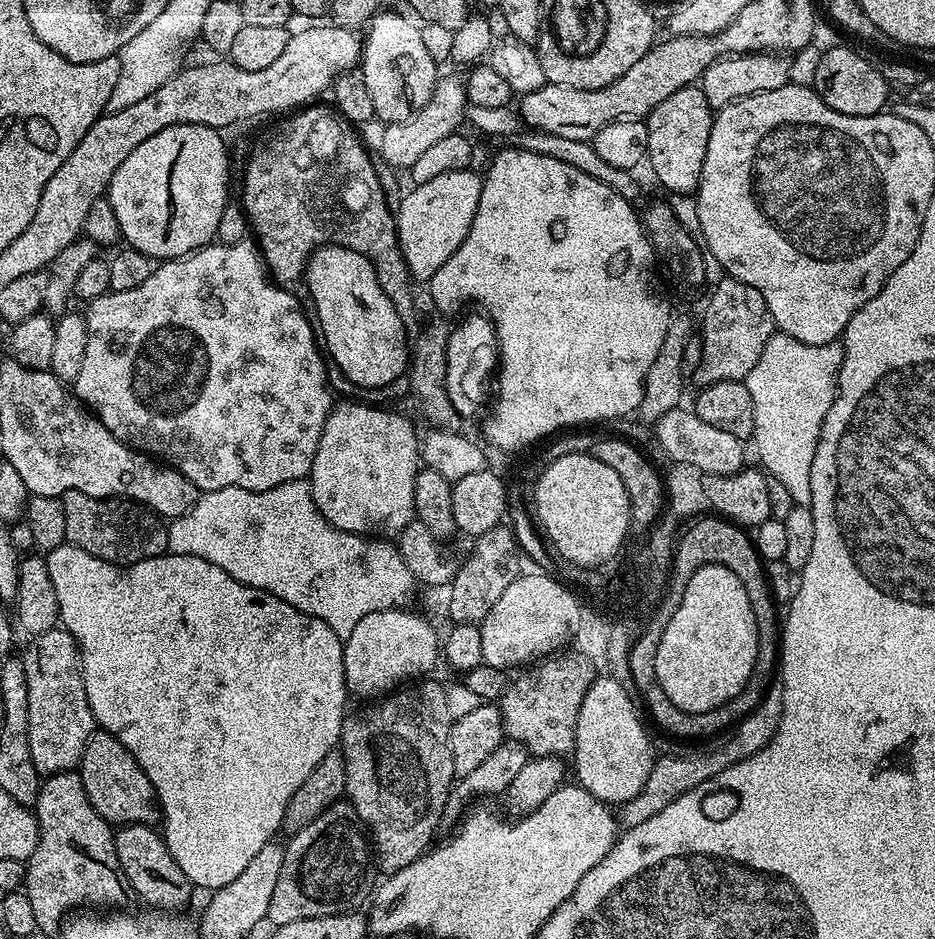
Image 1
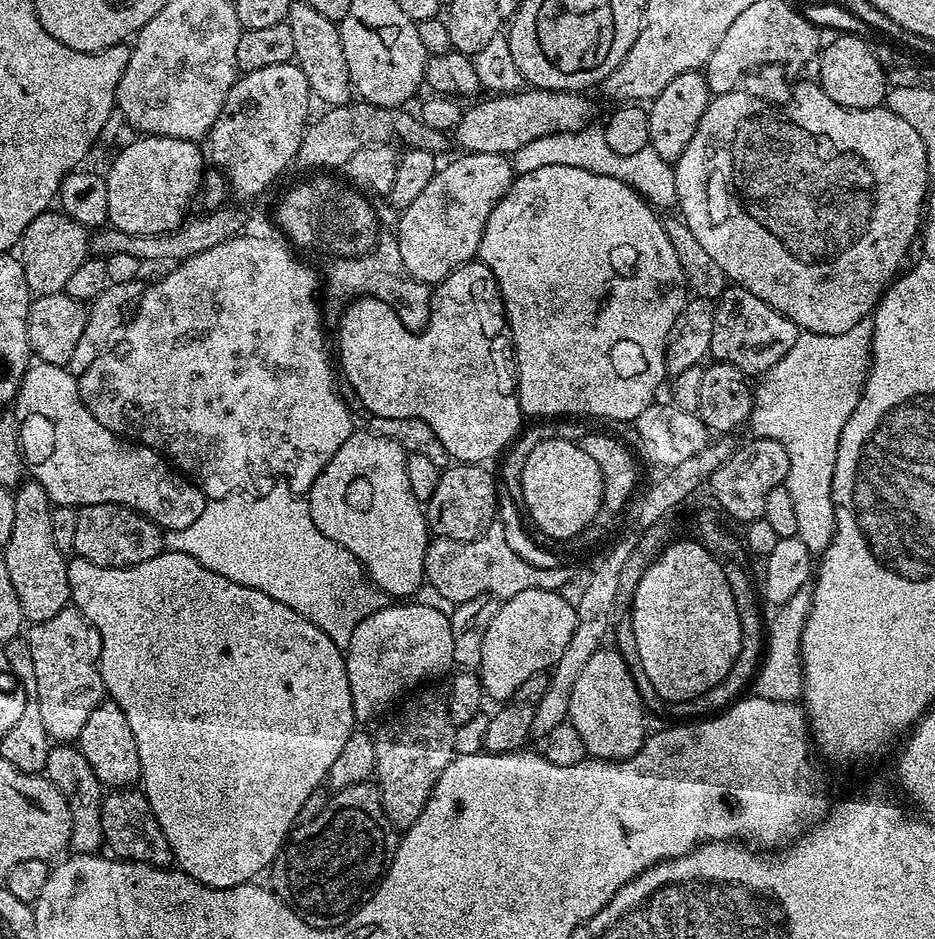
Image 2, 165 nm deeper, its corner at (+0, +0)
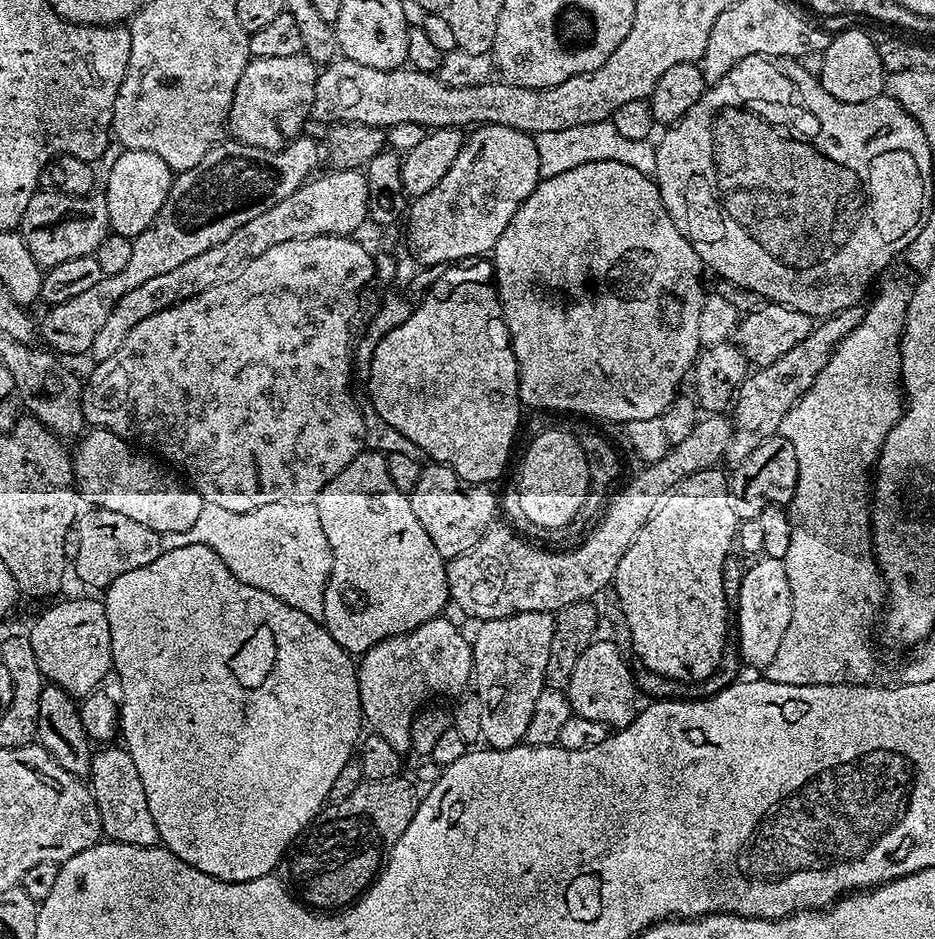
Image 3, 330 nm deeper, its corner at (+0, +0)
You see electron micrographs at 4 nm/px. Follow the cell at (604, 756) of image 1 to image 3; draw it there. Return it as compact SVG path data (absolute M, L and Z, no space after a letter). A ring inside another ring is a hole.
M611 638L593 640L592 645L582 654L582 658L578 658L574 674L570 674L566 695L575 715L590 722L602 722L609 730L625 728L638 711L638 689L636 680L632 677L632 669Z

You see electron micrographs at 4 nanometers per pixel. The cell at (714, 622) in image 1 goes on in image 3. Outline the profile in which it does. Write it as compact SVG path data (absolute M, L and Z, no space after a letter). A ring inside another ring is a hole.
M719 467L703 468L690 478L686 478L674 489L670 498L666 498L666 502L662 502L658 514L654 514L648 519L646 526L642 526L642 530L638 530L634 542L630 542L630 550L626 550L626 554L622 554L622 562L618 562L614 581L614 587L618 590L618 602L622 606L622 614L626 614L626 626L630 626L630 638L635 659L644 664L653 677L665 676L666 679L672 680L671 682L689 686L695 686L699 680L708 680L715 674L716 667L719 666L720 659L724 656L724 643L728 640L728 632L730 636L730 601L726 598L722 586L722 566L724 559L733 551L736 544L738 521L732 505L729 477L723 476L720 471Z

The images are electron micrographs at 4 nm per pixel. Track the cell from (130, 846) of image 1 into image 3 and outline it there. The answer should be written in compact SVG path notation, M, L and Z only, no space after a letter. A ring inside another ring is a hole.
M100 746L93 751L90 773L92 797L102 818L104 836L114 844L157 847L160 844L158 826L154 826L154 817L150 815L150 802L146 802L138 766L134 766L134 758L130 758L127 748L112 747L116 746Z

